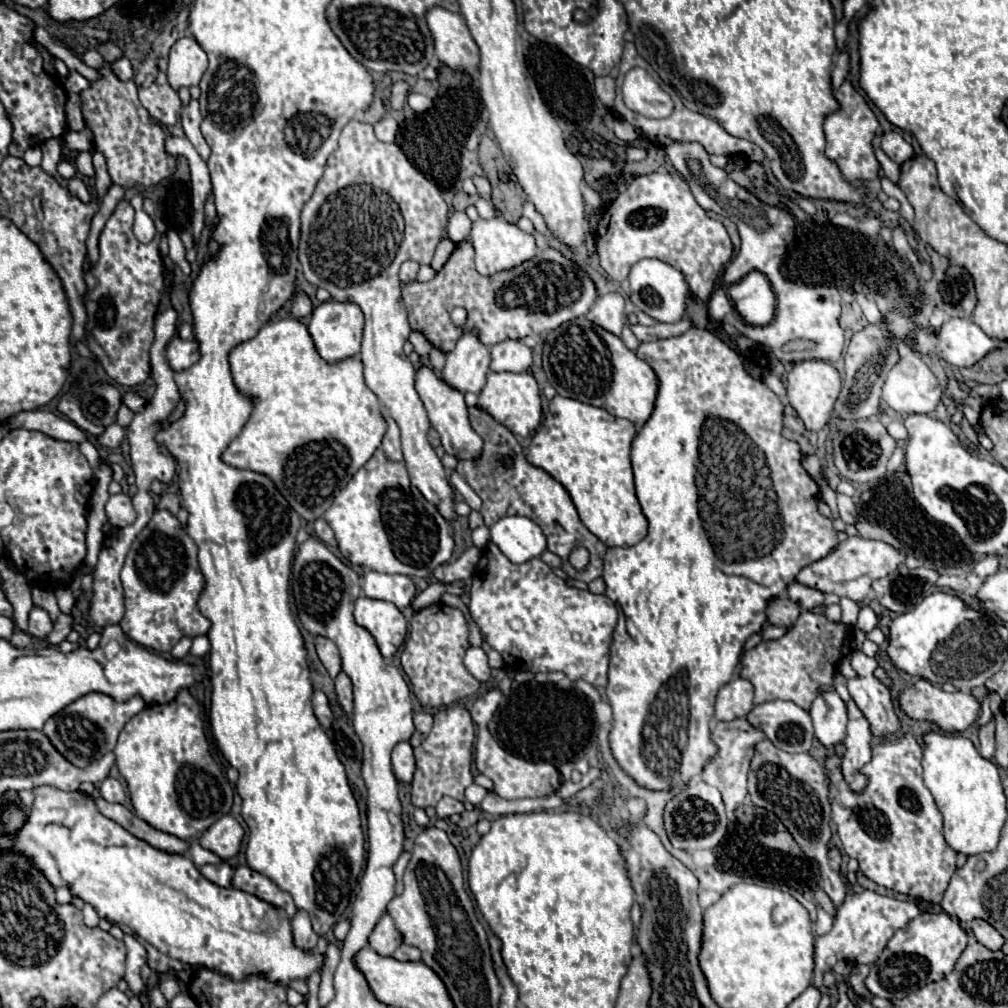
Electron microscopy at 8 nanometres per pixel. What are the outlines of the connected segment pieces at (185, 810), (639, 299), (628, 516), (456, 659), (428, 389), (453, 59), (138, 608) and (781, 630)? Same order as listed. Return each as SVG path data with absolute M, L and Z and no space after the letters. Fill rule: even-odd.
M181 690L171 704L153 704L147 706L141 714L133 716L119 734L113 752L117 770L127 780L135 814L141 820L147 820L147 824L151 824L153 828L173 834L181 840L197 840L203 830L207 830L215 820L229 814L233 804L233 790L227 776L219 770L209 754L200 704L195 702L195 698L187 690Z
M643 258L639 260L631 272L629 272L629 288L631 288L631 302L643 310L647 316L655 318L657 322L679 322L685 314L685 298L689 294L685 278L679 270L673 266L653 260L653 258Z
M555 396L553 400L549 400L549 412L545 414L541 426L537 428L537 432L533 434L531 444L529 444L527 462L537 468L543 468L559 484L563 484L563 488L569 492L569 496L579 512L581 522L609 548L635 546L647 534L647 520L645 520L639 500L635 496L633 472L631 472L631 460L629 460L631 442L635 436L637 436L637 428L629 420L611 416L607 410L595 408L591 404Z
M441 602L419 610L411 620L411 636L401 654L401 666L413 684L413 694L423 706L439 708L455 700L467 698L479 690L479 680L463 666L465 650L469 648L467 624L457 608Z
M421 366L417 370L415 388L417 388L417 392L419 392L419 396L421 396L423 404L425 404L431 426L441 436L441 444L443 444L445 452L451 454L457 460L475 460L475 456L479 456L479 452L483 452L483 440L479 440L479 434L469 424L469 414L467 414L467 404L463 400L463 394L453 390L451 386L447 386L427 366Z
M433 6L427 10L425 18L439 60L453 70L467 70L473 74L479 66L479 48L471 38L463 16L441 6Z
M157 510L131 544L121 582L125 592L125 616L119 626L137 644L155 652L169 652L183 636L195 638L207 634L211 622L197 608L199 592L203 592L197 548L179 520L167 510Z
M769 624L765 630L763 630L763 640L777 640L781 636L785 636L789 632L789 626L775 626L775 624Z

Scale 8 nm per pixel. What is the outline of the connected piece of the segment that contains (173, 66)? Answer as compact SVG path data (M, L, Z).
M185 36L175 42L169 54L169 84L173 90L181 86L199 86L199 80L207 68L207 54L195 42L195 38Z

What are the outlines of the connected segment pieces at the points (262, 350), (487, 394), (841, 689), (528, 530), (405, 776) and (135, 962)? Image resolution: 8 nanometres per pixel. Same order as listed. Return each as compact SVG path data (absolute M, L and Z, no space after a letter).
M287 318L287 320L279 320L279 322L271 322L271 324L265 324L255 338L247 340L247 342L241 342L237 344L235 348L231 348L229 352L229 366L231 366L231 376L233 376L233 382L237 386L237 390L241 394L245 394L251 402L253 402L253 410L251 410L251 416L247 420L247 424L243 426L243 430L235 436L235 440L231 440L231 444L225 448L223 452L223 462L233 466L233 468L241 468L241 470L253 470L253 472L259 472L263 476L267 476L275 488L281 492L281 496L289 502L289 506L301 516L305 518L307 522L313 522L317 520L319 516L323 516L323 512L331 506L335 494L339 494L339 490L347 484L347 480L373 456L373 452L379 448L381 444L381 438L387 430L385 426L385 420L381 416L381 404L379 404L379 398L367 388L365 384L365 378L363 378L363 364L359 358L347 358L343 362L337 362L337 364L327 364L325 360L319 358L315 346L313 346L313 340L307 332L307 328L295 320L295 318Z
M489 372L487 384L479 394L477 406L491 414L499 424L503 424L507 430L511 430L515 436L529 436L535 432L535 428L541 422L541 396L539 386L529 372Z
M837 672L835 674L835 678L833 678L833 686L835 686L835 690L837 690L837 694L847 702L851 696L849 696L849 692L847 692L847 678L841 674L841 672Z
M507 516L493 524L491 542L495 542L513 564L539 558L547 550L547 538L541 528L525 516Z
M401 742L393 748L393 772L397 776L399 782L409 784L413 780L413 772L415 772L415 758L413 758L413 748L409 742Z
M125 936L123 938L125 946L127 946L127 964L125 964L125 980L129 984L131 992L143 992L145 984L139 976L141 966L145 964L145 948L133 938L133 936Z

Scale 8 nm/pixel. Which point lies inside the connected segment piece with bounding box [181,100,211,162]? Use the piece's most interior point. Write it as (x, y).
(190, 118)

